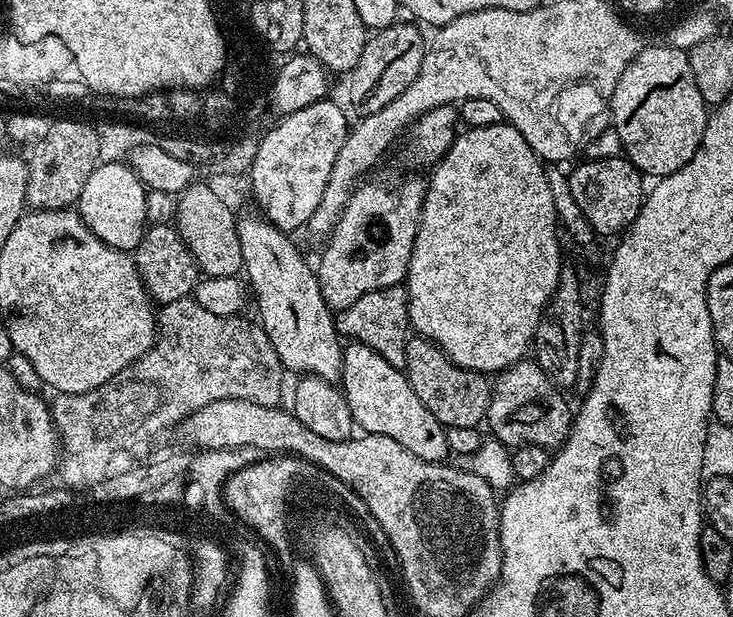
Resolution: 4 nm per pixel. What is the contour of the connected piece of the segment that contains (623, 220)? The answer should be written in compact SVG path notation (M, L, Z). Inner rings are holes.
M623 155L601 160L588 158L585 161L585 164L567 173L570 192L595 235L615 237L629 228L634 218L638 218L646 195L645 177Z

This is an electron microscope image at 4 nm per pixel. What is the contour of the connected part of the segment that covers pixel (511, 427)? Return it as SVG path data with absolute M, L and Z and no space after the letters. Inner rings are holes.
M525 358L511 364L495 377L492 397L486 417L487 427L492 427L491 435L508 448L515 450L524 444L533 444L555 450L563 444L572 428L573 409L568 409L565 394L535 359Z

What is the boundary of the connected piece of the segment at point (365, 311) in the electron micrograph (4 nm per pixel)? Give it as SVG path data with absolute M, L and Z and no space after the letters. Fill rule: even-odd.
M395 284L382 290L374 290L370 294L362 294L358 302L339 309L335 313L336 330L341 337L357 344L370 346L390 366L404 369L406 366L406 342L410 335L408 323L408 289L404 284ZM349 336L349 337L348 337Z

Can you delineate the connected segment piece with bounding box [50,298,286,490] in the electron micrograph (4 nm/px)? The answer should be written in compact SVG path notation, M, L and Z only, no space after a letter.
M185 298L183 300L172 301L169 304L163 305L158 312L158 335L152 349L147 352L142 358L138 358L130 366L126 366L126 370L122 370L118 374L114 374L114 378L110 378L110 382L106 382L102 386L98 386L94 390L86 390L82 394L66 394L61 392L53 395L50 400L52 410L52 421L56 427L56 432L60 436L60 459L58 461L59 475L64 475L62 481L65 489L80 488L87 490L92 481L100 479L103 475L104 467L110 461L124 454L127 448L132 448L135 444L144 444L147 440L155 438L159 432L164 432L167 428L183 425L190 414L194 414L198 410L202 410L202 406L210 406L215 400L249 400L258 406L277 407L281 403L280 391L284 388L284 376L286 377L286 369L281 364L278 354L274 350L274 346L270 342L270 338L264 333L264 329L259 323L244 320L243 315L239 316L215 316L210 314L210 310L204 309L203 306L198 306L198 302L194 298Z

